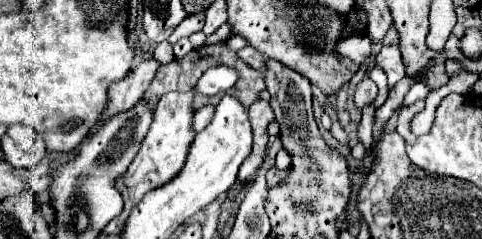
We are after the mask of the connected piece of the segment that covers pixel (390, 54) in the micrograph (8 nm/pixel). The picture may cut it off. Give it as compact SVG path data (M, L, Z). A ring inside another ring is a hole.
M396 44L382 46L382 50L378 52L378 56L374 60L376 60L378 66L384 68L384 72L388 76L388 86L390 88L404 78L402 76L402 56L400 56L400 50L398 50Z

